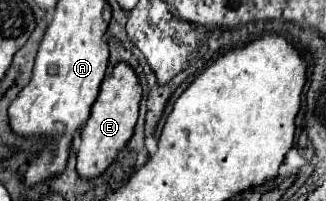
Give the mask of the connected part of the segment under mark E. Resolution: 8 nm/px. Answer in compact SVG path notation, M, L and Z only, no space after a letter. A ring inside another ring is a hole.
M119 62L109 68L109 74L101 82L99 96L91 106L91 116L81 134L81 146L77 150L77 172L83 178L93 178L107 170L107 166L115 160L119 150L129 142L133 136L133 128L139 116L139 102L143 96L143 88L135 70L127 62Z

